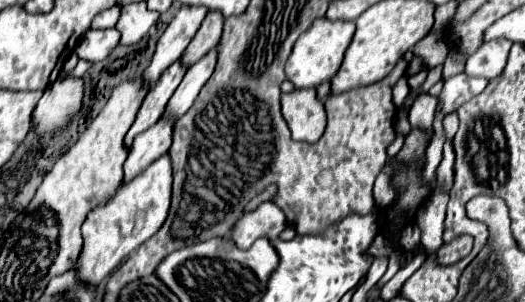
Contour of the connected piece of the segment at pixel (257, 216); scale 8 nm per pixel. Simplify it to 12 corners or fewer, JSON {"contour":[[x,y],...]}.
{"contour":[[261,203],[233,227],[231,239],[247,249],[255,239],[275,241],[287,227],[275,203]]}

